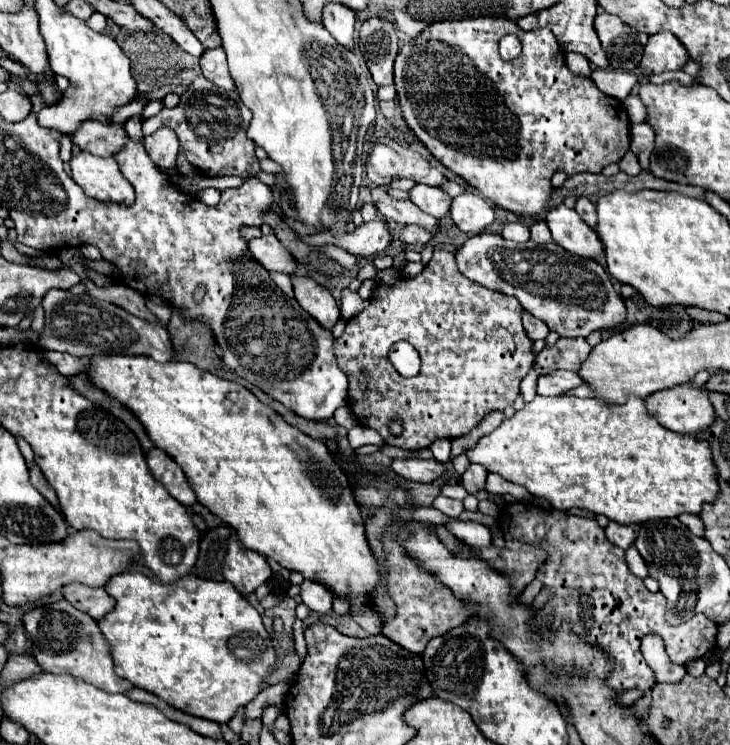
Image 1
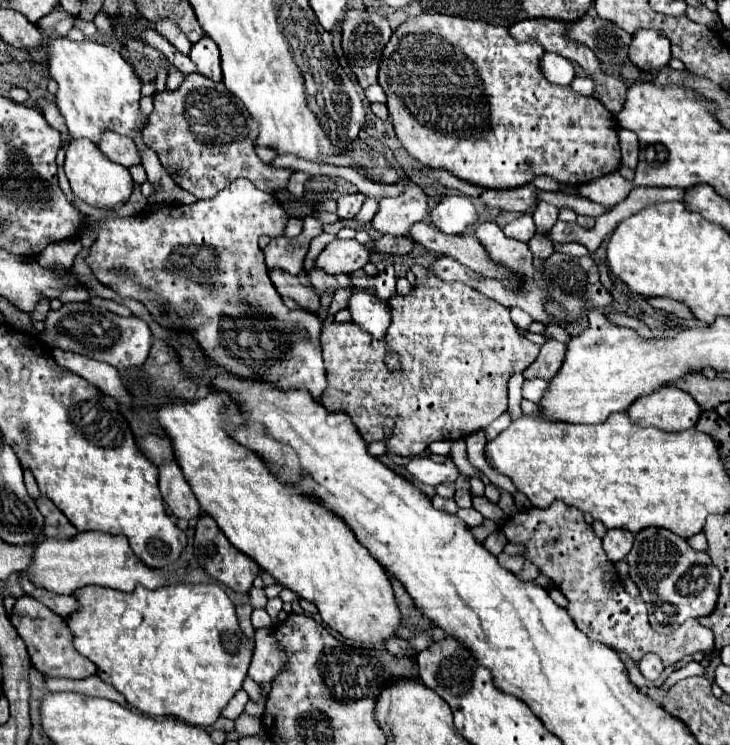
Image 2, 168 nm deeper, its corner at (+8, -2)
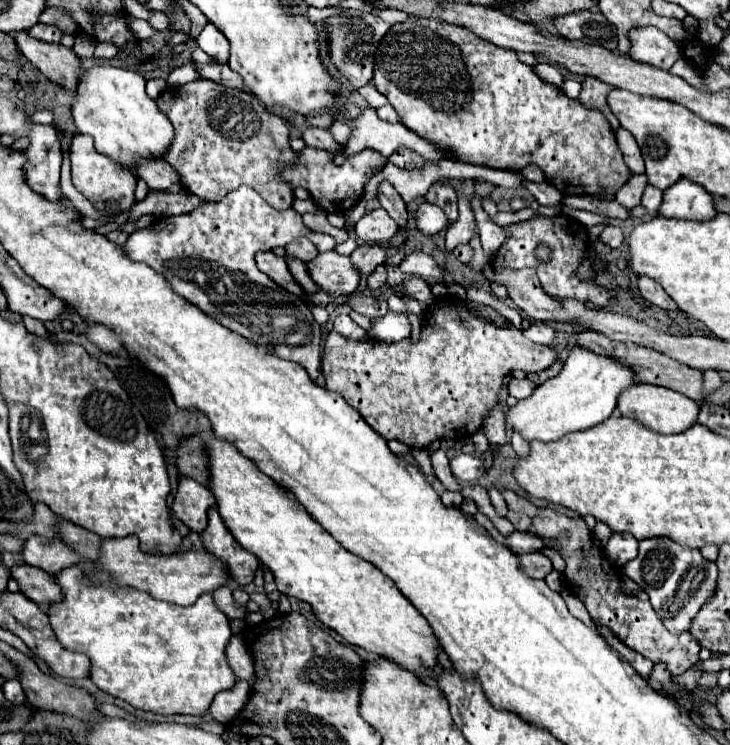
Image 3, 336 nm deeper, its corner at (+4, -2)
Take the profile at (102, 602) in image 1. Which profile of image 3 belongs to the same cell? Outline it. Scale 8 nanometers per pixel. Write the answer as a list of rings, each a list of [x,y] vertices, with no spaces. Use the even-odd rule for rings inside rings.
[[[26,564],[14,566],[12,578],[18,582],[20,592],[32,602],[36,602],[38,606],[50,606],[50,604],[62,602],[64,598],[62,588],[58,586],[56,578],[34,566],[26,566]]]

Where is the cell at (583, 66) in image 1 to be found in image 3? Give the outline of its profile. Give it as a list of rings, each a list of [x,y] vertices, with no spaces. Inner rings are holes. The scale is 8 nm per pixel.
[[[540,62],[540,64],[534,66],[534,70],[536,70],[536,74],[538,74],[544,82],[550,82],[550,84],[554,84],[554,86],[558,86],[558,88],[564,84],[564,74],[562,74],[562,70],[560,70],[558,64]]]

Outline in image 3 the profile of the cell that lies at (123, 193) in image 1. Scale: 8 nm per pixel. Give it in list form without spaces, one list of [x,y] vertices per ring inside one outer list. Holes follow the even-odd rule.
[[[86,134],[74,136],[70,144],[70,156],[72,156],[72,184],[80,194],[84,194],[94,204],[96,210],[104,214],[116,214],[116,202],[118,202],[118,214],[130,208],[130,204],[134,202],[134,190],[136,190],[136,178],[134,174],[130,174],[130,170],[126,170],[112,158],[98,154],[94,150],[92,138]]]

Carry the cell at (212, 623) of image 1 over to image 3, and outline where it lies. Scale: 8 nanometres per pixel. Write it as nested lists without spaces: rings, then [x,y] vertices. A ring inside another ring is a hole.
[[[76,566],[60,570],[56,582],[62,586],[64,600],[46,608],[50,624],[64,648],[72,652],[82,652],[90,658],[92,682],[110,696],[122,698],[134,708],[150,710],[162,716],[204,716],[214,696],[222,690],[230,690],[236,684],[236,674],[232,674],[234,670],[230,670],[224,654],[232,638],[230,620],[216,606],[210,592],[202,594],[194,606],[182,608],[170,602],[156,600],[150,594],[138,590],[110,590],[106,584],[82,584],[82,572]]]

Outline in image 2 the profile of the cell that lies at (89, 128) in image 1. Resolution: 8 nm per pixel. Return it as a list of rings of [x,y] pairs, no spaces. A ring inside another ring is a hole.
[[[104,132],[102,142],[100,142],[100,150],[112,162],[118,162],[118,164],[122,164],[126,168],[142,164],[140,150],[136,148],[134,140],[128,138],[128,136],[120,136],[120,134],[114,134],[114,132]]]

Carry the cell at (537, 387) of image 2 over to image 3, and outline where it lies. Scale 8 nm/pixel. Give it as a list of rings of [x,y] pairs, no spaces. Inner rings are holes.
[[[512,378],[510,384],[508,384],[508,394],[510,394],[510,396],[516,396],[516,398],[520,398],[520,400],[522,400],[522,398],[528,398],[534,390],[536,390],[536,384],[530,382],[528,378],[524,378],[524,380]]]

